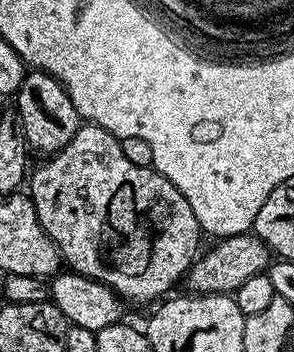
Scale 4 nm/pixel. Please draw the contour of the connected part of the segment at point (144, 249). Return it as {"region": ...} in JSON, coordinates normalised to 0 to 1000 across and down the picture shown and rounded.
{"region":[[[306,347],[279,355],[255,378],[255,389],[241,389],[241,401],[228,401],[228,412],[214,412],[207,429],[190,429],[187,438],[163,443],[143,463],[153,463],[143,474],[116,472],[95,500],[92,551],[112,568],[119,605],[133,616],[133,639],[160,662],[170,685],[194,699],[211,739],[262,778],[289,781],[303,793],[320,793],[350,810],[364,810],[395,838],[408,838],[415,852],[435,855],[442,864],[449,864],[446,858],[507,861],[517,849],[534,847],[534,852],[544,852],[585,830],[575,824],[612,793],[619,801],[633,790],[643,761],[656,756],[673,733],[677,710],[670,713],[670,699],[680,696],[684,679],[690,682],[690,659],[663,605],[650,605],[650,582],[636,582],[633,545],[626,540],[612,543],[588,509],[554,503],[520,474],[476,474],[473,469],[456,469],[446,457],[432,457],[432,446],[418,446],[412,398],[381,384],[364,366],[327,361]]]}

